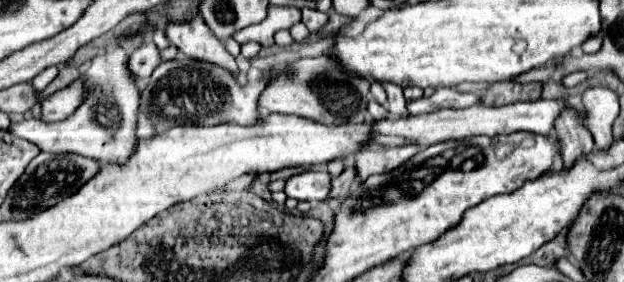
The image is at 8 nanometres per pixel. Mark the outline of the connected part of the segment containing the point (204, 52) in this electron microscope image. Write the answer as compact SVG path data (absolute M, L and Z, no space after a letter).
M195 16L191 24L167 24L165 32L169 42L175 44L185 56L207 60L231 72L239 72L235 58L225 50L223 42L207 28L207 24L203 24L201 16Z

